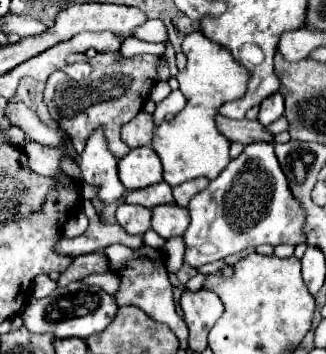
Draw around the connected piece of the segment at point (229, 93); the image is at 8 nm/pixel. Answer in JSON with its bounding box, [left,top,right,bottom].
[152,30,248,186]

